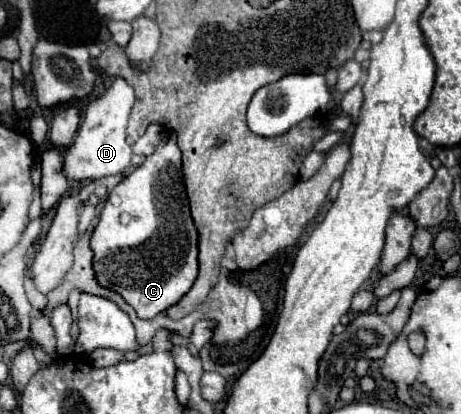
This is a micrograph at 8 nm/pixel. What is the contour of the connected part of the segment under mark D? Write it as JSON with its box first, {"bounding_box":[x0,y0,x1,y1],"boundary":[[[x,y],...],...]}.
{"bounding_box":[61,79,135,181],"boundary":[[[115,79],[113,85],[97,99],[93,99],[87,105],[87,111],[83,115],[83,121],[79,125],[79,131],[75,135],[75,141],[65,149],[65,159],[61,173],[69,181],[95,181],[109,175],[121,175],[131,167],[131,147],[125,141],[125,127],[129,111],[135,103],[133,87],[127,85],[123,79]]]}

